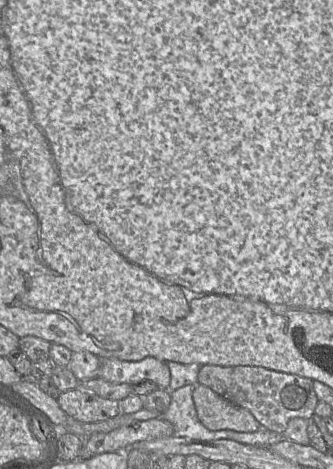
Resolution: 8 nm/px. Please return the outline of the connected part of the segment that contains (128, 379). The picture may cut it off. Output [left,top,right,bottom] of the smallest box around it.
[98,357,170,390]

